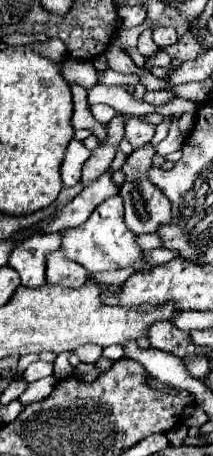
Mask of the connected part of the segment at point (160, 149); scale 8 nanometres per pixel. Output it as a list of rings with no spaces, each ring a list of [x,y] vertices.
[[[172,116],[172,124],[170,124],[170,130],[168,130],[168,136],[156,146],[156,152],[160,156],[168,156],[170,152],[176,152],[182,148],[182,138],[180,136],[180,130],[178,130],[178,116]]]

